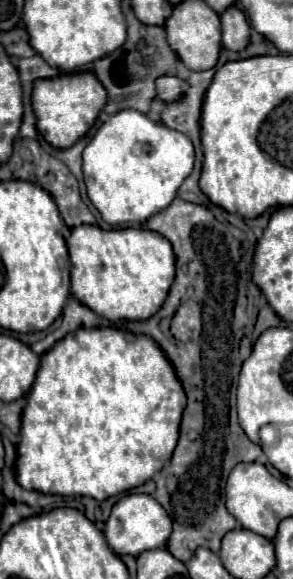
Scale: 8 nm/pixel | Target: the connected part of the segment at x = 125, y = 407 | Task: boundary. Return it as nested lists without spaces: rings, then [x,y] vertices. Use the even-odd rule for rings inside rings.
[[[80,328],[76,332],[70,332],[60,340],[50,352],[42,356],[40,370],[36,374],[36,382],[28,394],[28,404],[22,412],[22,432],[20,432],[20,444],[18,444],[18,460],[16,460],[16,480],[26,490],[36,490],[42,494],[58,494],[58,496],[88,496],[94,500],[106,500],[110,496],[122,494],[126,490],[132,490],[136,486],[142,486],[146,480],[150,480],[156,472],[162,470],[162,466],[170,460],[176,442],[178,442],[178,430],[180,430],[180,418],[184,412],[184,388],[174,374],[172,364],[166,360],[160,346],[144,336],[144,334],[132,334],[126,330],[116,328]]]

